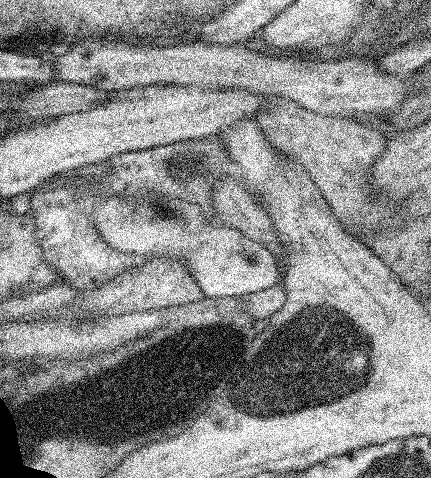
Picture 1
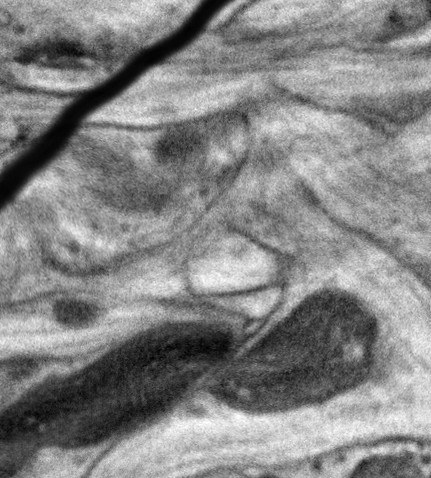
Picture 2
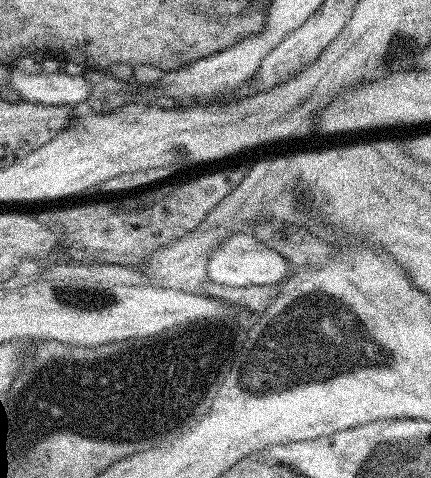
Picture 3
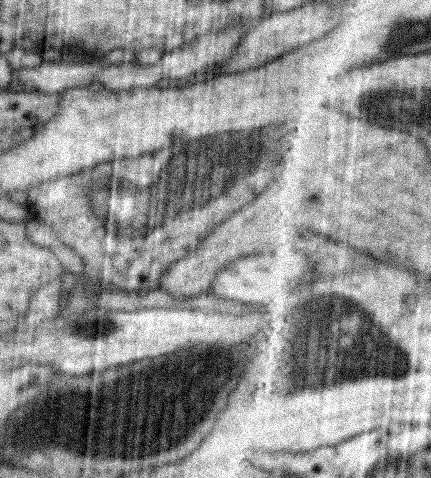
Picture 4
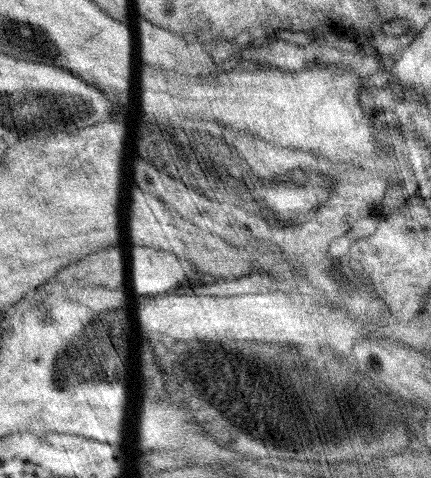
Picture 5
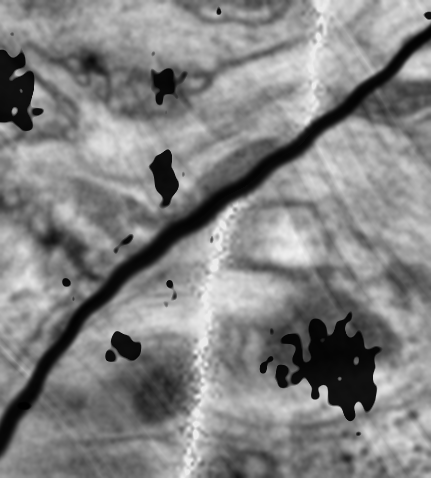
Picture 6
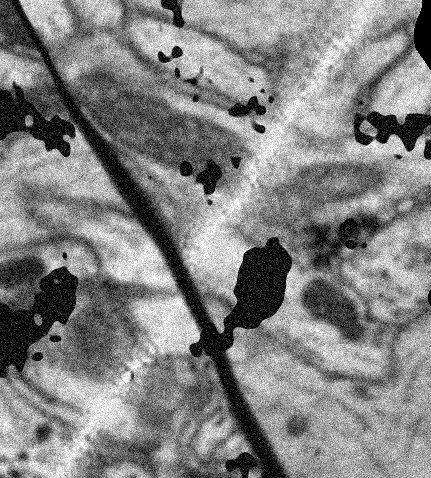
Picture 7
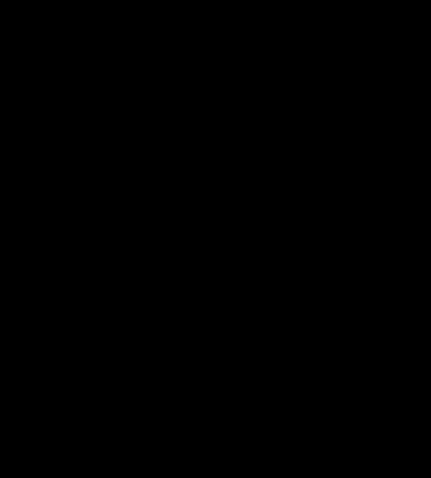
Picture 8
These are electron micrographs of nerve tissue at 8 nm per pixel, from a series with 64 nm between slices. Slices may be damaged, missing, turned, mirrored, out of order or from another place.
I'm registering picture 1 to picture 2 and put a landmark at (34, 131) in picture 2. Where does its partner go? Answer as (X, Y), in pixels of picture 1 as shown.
(14, 124)

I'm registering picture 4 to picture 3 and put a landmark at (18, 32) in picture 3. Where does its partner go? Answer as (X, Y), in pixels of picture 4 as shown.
(10, 26)

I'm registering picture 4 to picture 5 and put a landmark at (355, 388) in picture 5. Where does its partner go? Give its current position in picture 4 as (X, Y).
(63, 401)

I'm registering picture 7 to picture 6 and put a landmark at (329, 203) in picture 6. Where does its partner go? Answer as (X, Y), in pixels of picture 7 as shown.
(114, 216)

